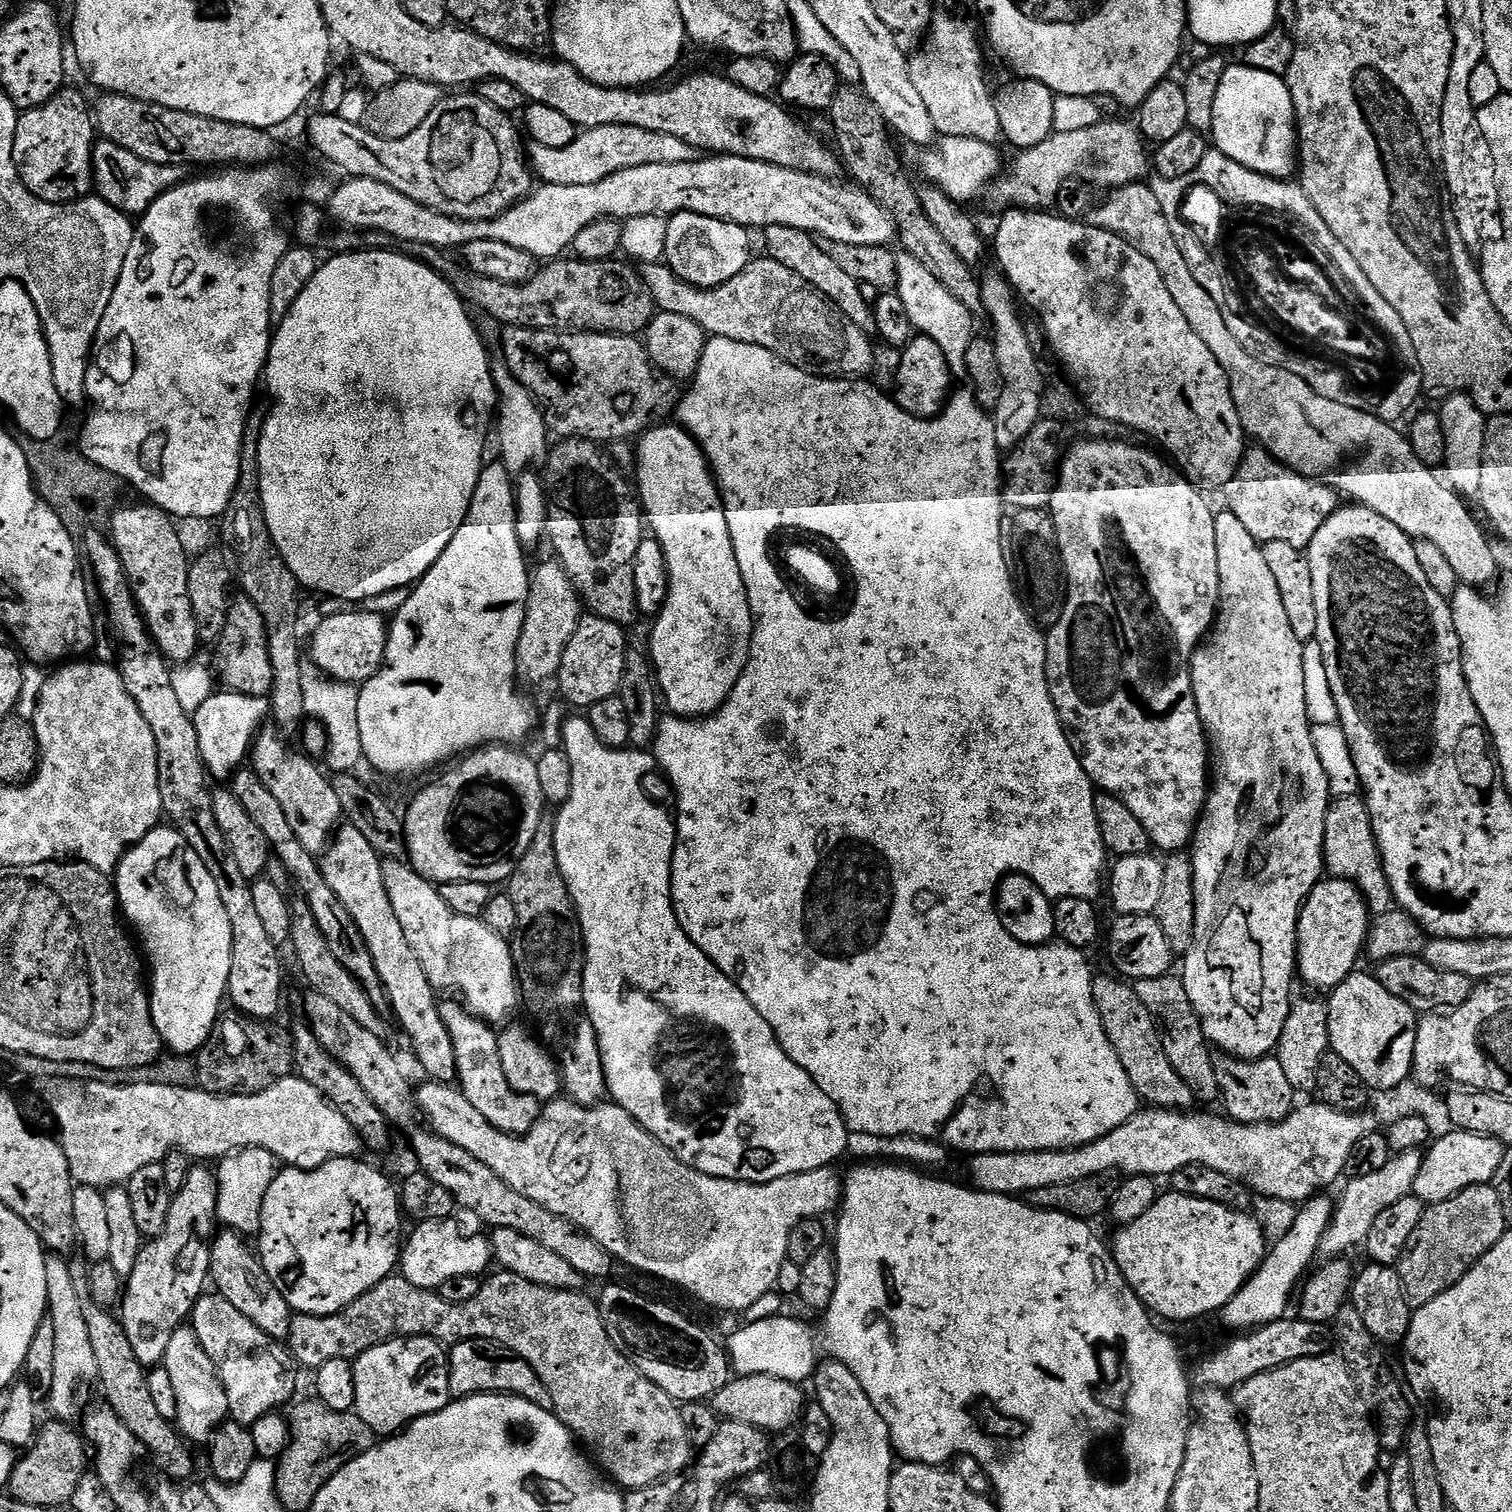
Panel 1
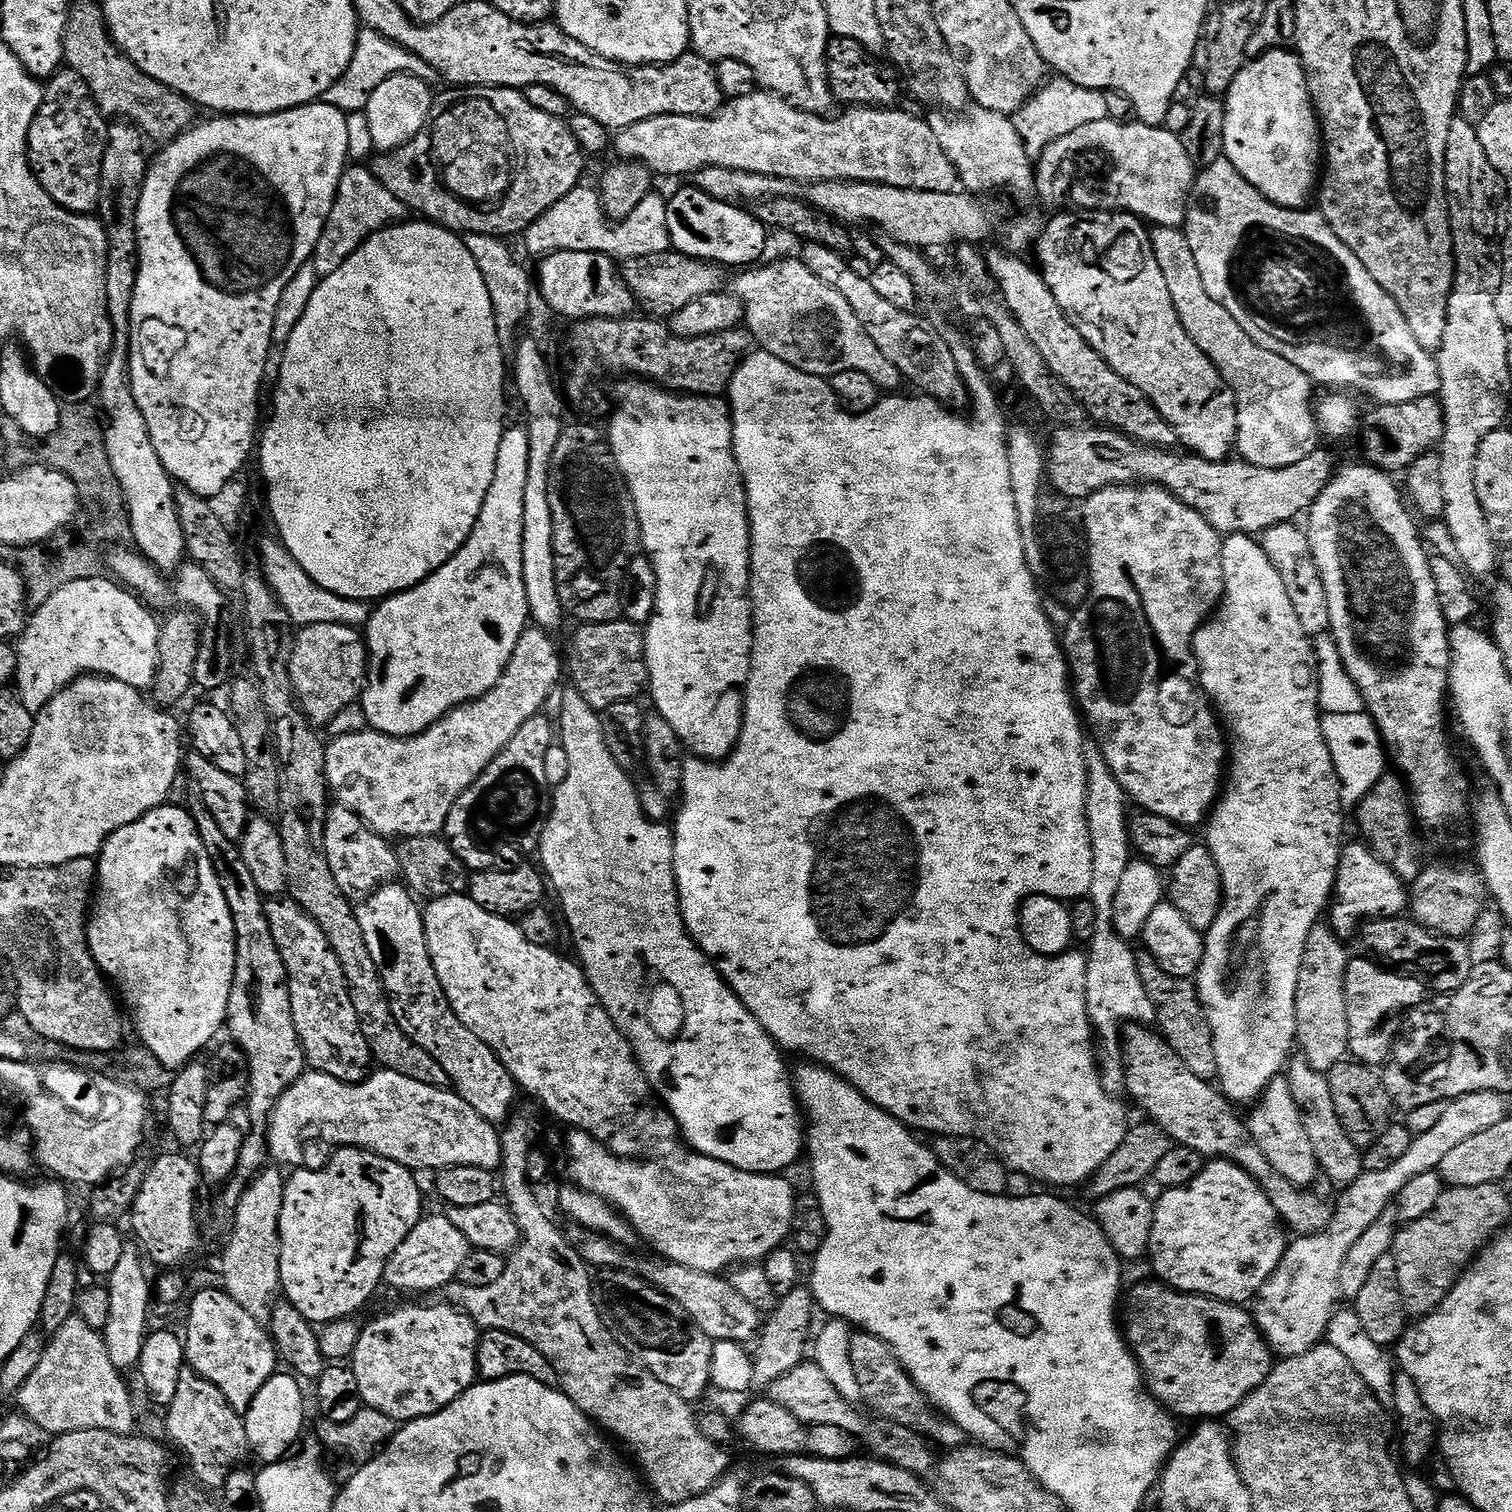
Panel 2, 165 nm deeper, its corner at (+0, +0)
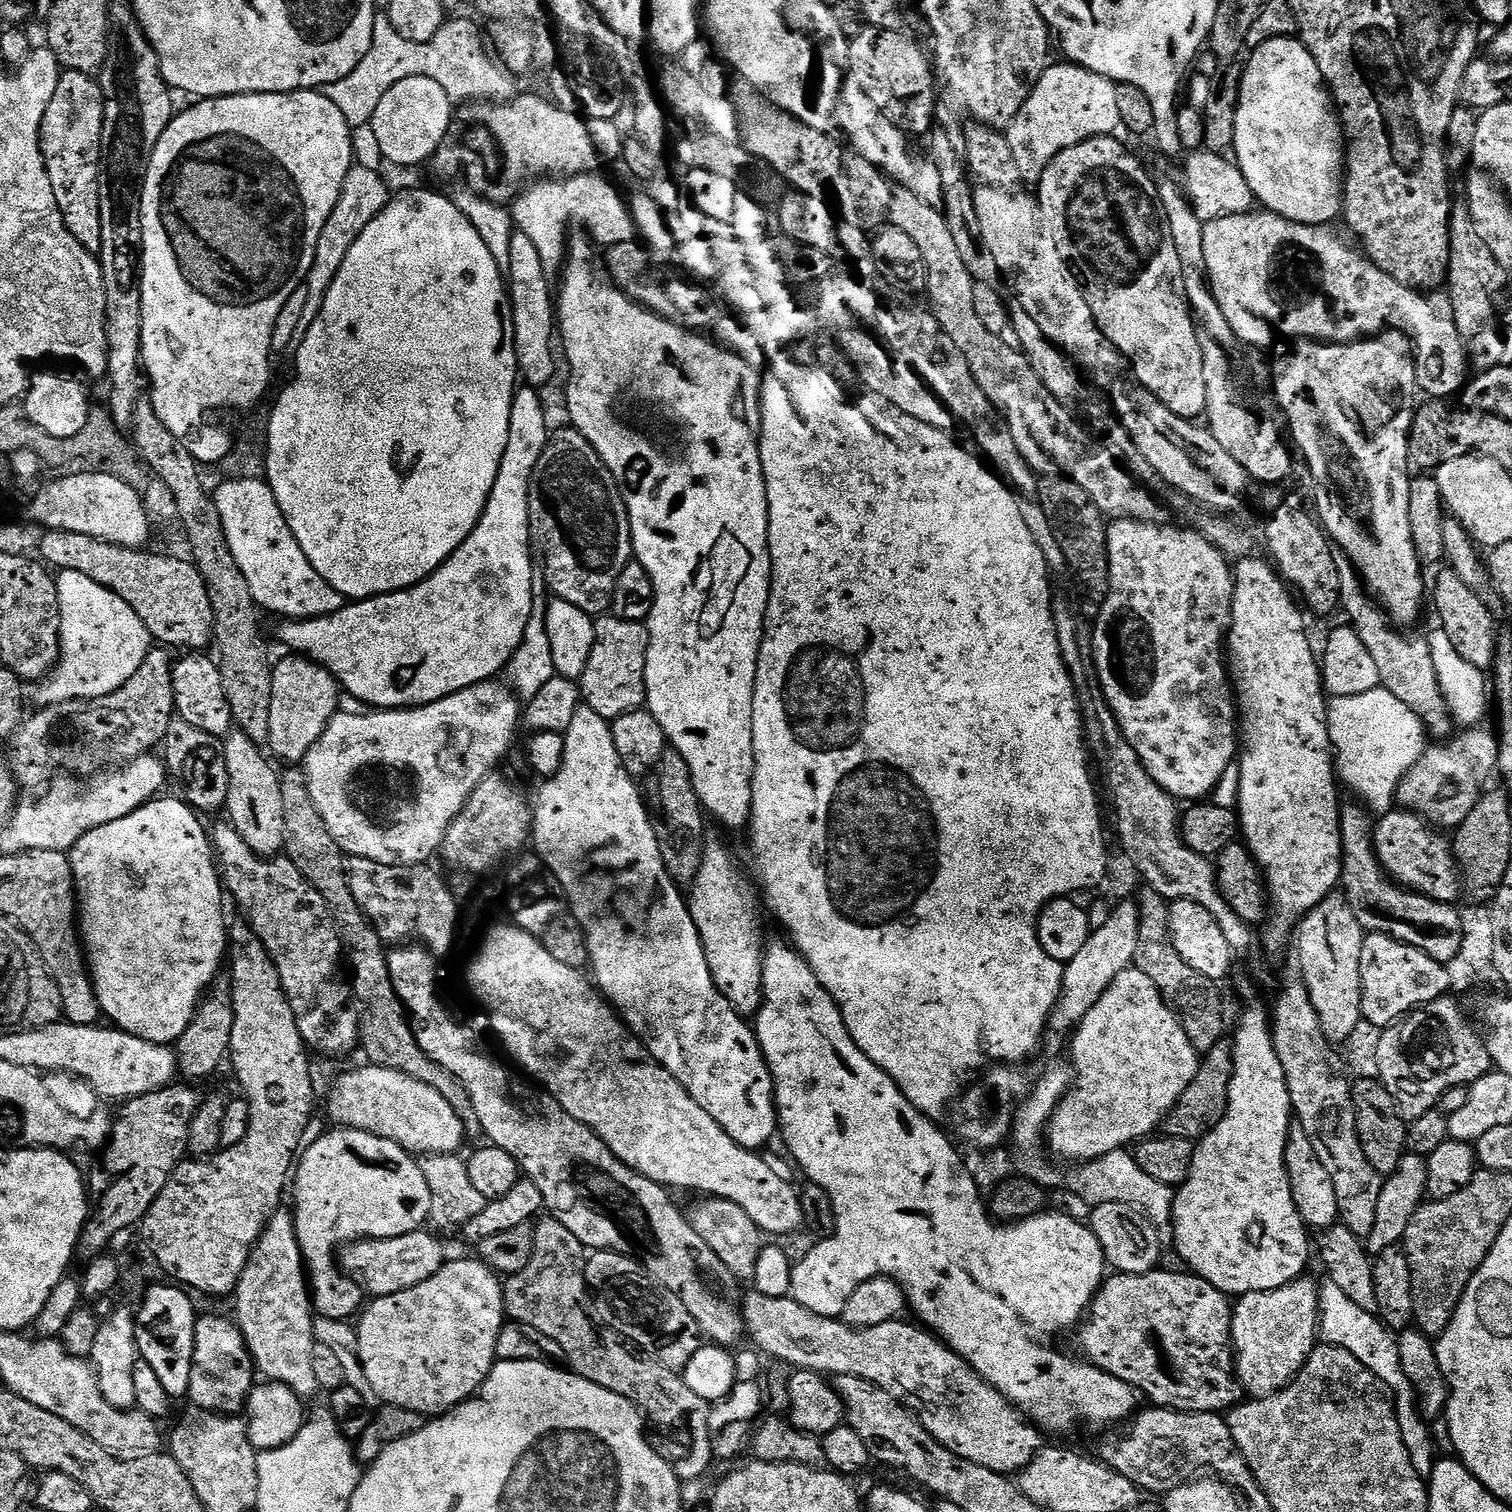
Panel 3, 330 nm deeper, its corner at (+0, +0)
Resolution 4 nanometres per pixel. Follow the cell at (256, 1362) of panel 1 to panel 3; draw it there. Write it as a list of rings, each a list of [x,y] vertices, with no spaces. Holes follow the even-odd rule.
[[[201,1315],[196,1322],[194,1330],[194,1362],[190,1370],[190,1386],[188,1387],[187,1399],[193,1400],[197,1409],[206,1412],[218,1412],[226,1416],[236,1416],[245,1411],[248,1403],[248,1395],[254,1387],[254,1365],[252,1356],[248,1353],[248,1347],[244,1341],[244,1335],[239,1327],[231,1319],[224,1316]]]

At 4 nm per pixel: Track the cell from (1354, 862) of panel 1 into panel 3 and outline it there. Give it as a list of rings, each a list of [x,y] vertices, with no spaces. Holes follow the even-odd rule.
[[[1469,727],[1467,730],[1461,731],[1464,732],[1461,736],[1453,735],[1447,742],[1437,743],[1440,744],[1437,748],[1428,746],[1418,762],[1404,775],[1402,782],[1396,787],[1395,803],[1400,803],[1397,805],[1403,811],[1421,816],[1422,819],[1428,821],[1429,825],[1435,826],[1437,829],[1448,830],[1444,828],[1449,828],[1449,830],[1455,830],[1459,828],[1461,822],[1466,818],[1466,814],[1470,814],[1470,810],[1474,810],[1474,806],[1480,801],[1486,788],[1484,783],[1487,782],[1488,775],[1497,771],[1496,763],[1500,753],[1500,742],[1493,729],[1491,732],[1490,729],[1484,727]]]

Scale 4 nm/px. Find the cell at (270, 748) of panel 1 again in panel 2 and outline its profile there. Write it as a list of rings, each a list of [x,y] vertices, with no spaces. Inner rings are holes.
[[[332,806],[325,814],[322,837],[324,857],[330,866],[330,874],[334,874],[334,882],[338,882],[338,886],[349,898],[367,897],[380,885],[397,879],[400,871],[399,859],[396,857],[396,848],[388,844],[391,843],[372,831],[349,808]]]

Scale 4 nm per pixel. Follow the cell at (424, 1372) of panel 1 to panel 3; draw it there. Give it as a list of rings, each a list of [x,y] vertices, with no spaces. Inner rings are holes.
[[[472,1258],[472,1260],[449,1259],[434,1275],[426,1278],[426,1282],[418,1282],[418,1286],[410,1286],[410,1290],[402,1290],[398,1294],[375,1297],[371,1303],[372,1305],[369,1308],[367,1305],[359,1313],[358,1321],[360,1320],[360,1324],[357,1323],[355,1325],[355,1330],[356,1337],[358,1338],[360,1365],[366,1374],[368,1392],[373,1397],[376,1395],[381,1400],[379,1402],[381,1405],[405,1408],[411,1412],[417,1412],[422,1418],[435,1418],[443,1413],[452,1411],[459,1404],[463,1404],[465,1400],[473,1399],[479,1393],[480,1388],[484,1385],[484,1379],[492,1372],[493,1364],[497,1363],[496,1347],[498,1346],[498,1334],[506,1323],[504,1286],[501,1277],[497,1273],[487,1268],[479,1258]]]

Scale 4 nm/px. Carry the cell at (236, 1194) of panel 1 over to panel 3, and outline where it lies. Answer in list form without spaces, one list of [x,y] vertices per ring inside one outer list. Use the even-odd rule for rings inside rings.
[[[278,1211],[268,1220],[236,1283],[235,1300],[234,1318],[259,1375],[273,1384],[285,1384],[302,1398],[317,1395],[312,1361],[314,1309],[291,1211]]]

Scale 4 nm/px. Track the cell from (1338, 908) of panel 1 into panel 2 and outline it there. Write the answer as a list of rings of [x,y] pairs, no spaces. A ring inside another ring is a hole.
[[[1345,843],[1340,849],[1340,865],[1330,901],[1330,927],[1341,938],[1355,937],[1361,924],[1369,920],[1385,920],[1400,916],[1408,908],[1409,889],[1394,870],[1368,847],[1367,843]]]

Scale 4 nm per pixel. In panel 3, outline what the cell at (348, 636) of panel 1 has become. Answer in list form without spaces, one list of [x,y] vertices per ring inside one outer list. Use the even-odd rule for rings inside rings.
[[[288,654],[285,660],[275,661],[272,668],[272,689],[270,690],[270,728],[266,748],[277,761],[285,760],[288,766],[296,766],[303,761],[304,755],[308,753],[310,746],[322,736],[326,726],[338,711],[342,689],[332,675],[327,672],[322,664],[308,659],[303,654]]]

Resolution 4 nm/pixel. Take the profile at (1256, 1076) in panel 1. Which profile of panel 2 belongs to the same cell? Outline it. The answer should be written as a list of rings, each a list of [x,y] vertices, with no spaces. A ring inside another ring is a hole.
[[[1287,1075],[1274,1077],[1251,1108],[1252,1113],[1247,1113],[1246,1123],[1258,1150],[1266,1154],[1266,1162],[1270,1162],[1282,1178],[1294,1182],[1294,1186],[1311,1189],[1316,1176],[1318,1180],[1321,1175],[1320,1163],[1316,1161],[1314,1146],[1310,1146],[1306,1126],[1302,1126],[1302,1114],[1298,1110],[1298,1102],[1294,1102],[1294,1094],[1290,1094]]]

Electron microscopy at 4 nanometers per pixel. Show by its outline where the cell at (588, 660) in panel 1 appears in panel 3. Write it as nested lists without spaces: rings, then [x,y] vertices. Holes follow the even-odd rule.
[[[604,614],[596,620],[594,650],[586,662],[584,672],[578,677],[578,687],[586,707],[609,722],[622,714],[645,707],[646,654],[648,653],[648,629],[639,620],[619,620],[617,616]]]

